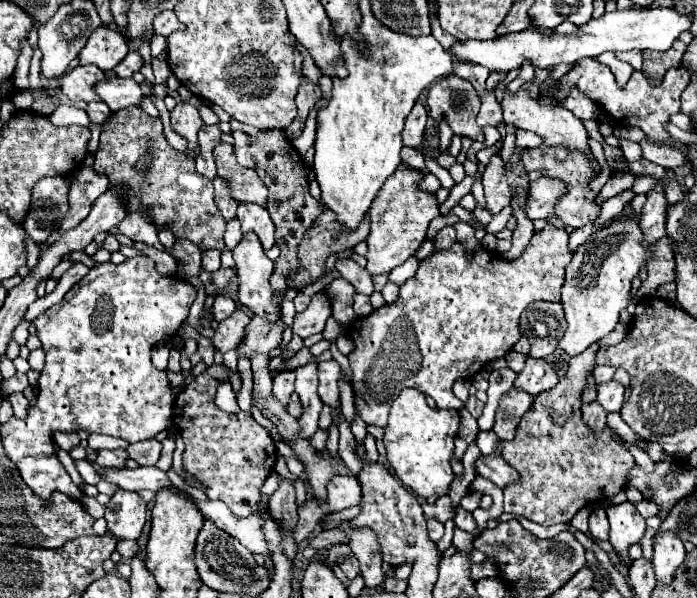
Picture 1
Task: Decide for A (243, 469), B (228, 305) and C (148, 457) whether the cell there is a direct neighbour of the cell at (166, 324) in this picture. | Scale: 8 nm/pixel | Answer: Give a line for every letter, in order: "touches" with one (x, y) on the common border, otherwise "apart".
A: touches (172, 411)
B: apart
C: touches (141, 440)

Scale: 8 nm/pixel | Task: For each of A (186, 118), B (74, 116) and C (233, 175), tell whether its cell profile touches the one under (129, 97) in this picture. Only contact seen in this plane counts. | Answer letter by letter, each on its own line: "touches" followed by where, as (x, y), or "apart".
A: apart
B: apart
C: apart

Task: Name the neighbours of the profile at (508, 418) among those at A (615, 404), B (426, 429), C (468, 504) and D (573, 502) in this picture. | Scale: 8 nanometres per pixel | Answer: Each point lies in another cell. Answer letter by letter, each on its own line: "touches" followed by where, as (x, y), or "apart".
A: apart
B: apart
C: apart
D: touches (518, 423)

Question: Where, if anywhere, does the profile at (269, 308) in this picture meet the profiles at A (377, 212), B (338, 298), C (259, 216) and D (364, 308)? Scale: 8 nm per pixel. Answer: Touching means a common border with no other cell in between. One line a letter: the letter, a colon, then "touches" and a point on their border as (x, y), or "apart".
A: apart
B: apart
C: touches (258, 238)
D: apart

